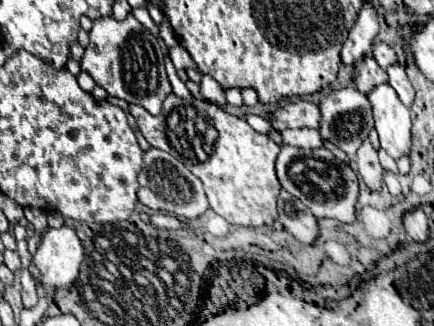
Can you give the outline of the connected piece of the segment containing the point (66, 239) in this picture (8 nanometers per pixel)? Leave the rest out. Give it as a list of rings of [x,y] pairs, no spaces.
[[[62,225],[60,229],[46,229],[34,255],[34,265],[40,269],[40,281],[54,289],[68,289],[80,273],[84,259],[82,241],[76,229]]]

